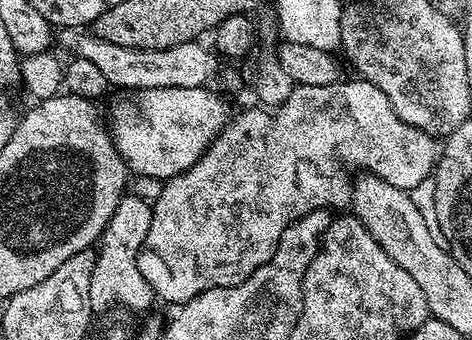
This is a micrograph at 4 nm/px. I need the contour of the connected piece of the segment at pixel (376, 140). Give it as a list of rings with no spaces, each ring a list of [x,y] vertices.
[[[342,79],[336,81],[334,85],[294,85],[291,95],[287,95],[284,103],[276,106],[272,111],[265,107],[243,110],[238,117],[236,114],[230,120],[229,124],[225,126],[225,130],[212,141],[205,154],[191,168],[185,173],[169,178],[160,186],[161,194],[158,195],[157,202],[154,200],[151,205],[153,211],[151,227],[148,228],[147,237],[142,243],[136,260],[143,279],[151,285],[153,292],[161,301],[163,299],[184,303],[195,299],[195,295],[199,295],[203,291],[222,289],[243,283],[243,279],[247,279],[255,270],[263,267],[263,263],[267,263],[271,259],[271,255],[277,250],[277,244],[283,231],[287,231],[287,227],[291,227],[299,219],[303,219],[303,215],[316,209],[336,211],[336,209],[346,208],[352,199],[353,181],[351,176],[349,177],[348,171],[345,170],[345,165],[358,165],[358,170],[364,171],[366,174],[373,174],[393,187],[406,190],[419,187],[419,183],[430,180],[439,156],[439,145],[435,138],[403,123],[403,119],[399,119],[399,115],[395,115],[391,103],[387,103],[387,95],[383,95],[383,91],[379,91],[379,87],[360,79],[352,80]]]

